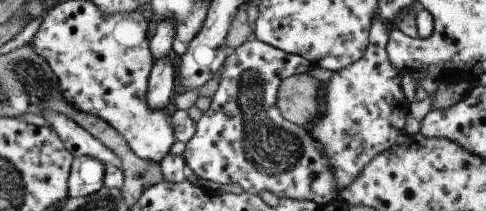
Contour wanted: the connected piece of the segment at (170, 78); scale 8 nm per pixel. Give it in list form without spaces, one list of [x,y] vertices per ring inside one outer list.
[[[162,56],[155,61],[147,85],[147,102],[152,109],[166,108],[174,97],[177,83],[177,69],[169,56]]]

